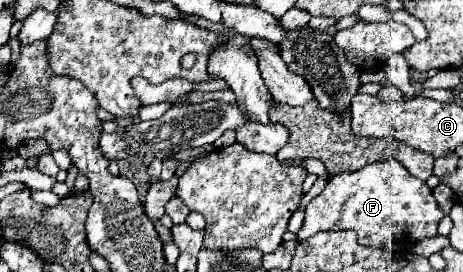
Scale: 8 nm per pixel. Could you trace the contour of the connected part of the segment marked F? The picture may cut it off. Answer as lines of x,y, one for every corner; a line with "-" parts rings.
390,158
364,166
356,172
332,176
326,188
308,202
298,238
306,240
322,230
356,230
362,246
380,248
384,242
392,242
396,238
418,242
422,238
436,236
440,220
442,212
426,182
410,176
400,162

